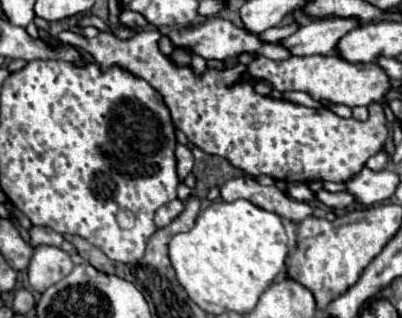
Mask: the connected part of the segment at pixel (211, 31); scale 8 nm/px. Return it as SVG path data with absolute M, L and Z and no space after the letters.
M212 17L212 19L206 19L202 25L198 27L188 27L188 29L172 29L170 31L170 39L176 47L182 47L186 49L190 55L202 55L204 59L228 59L228 57L234 57L242 51L248 51L252 55L264 55L268 59L274 59L274 61L282 61L282 59L290 59L292 53L280 43L266 43L258 37L254 37L254 33L246 33L246 29L238 29L234 27L230 21L226 19L220 19L220 17Z

